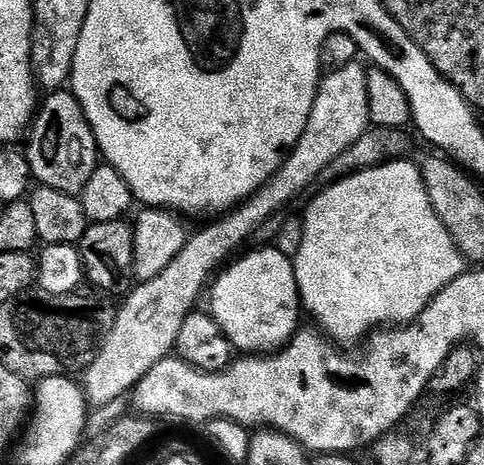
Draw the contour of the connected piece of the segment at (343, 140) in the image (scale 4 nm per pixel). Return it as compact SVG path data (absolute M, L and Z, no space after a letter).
M354 62L329 72L317 88L311 118L307 118L307 126L299 142L286 156L280 170L237 208L210 221L210 225L199 232L194 231L183 250L158 277L138 283L124 297L104 346L83 374L86 403L94 409L125 396L146 376L147 370L166 359L176 347L183 319L198 305L200 294L202 297L216 270L239 250L239 245L256 233L257 227L267 218L280 213L283 206L314 181L317 182L323 170L358 141L369 127L366 65Z

